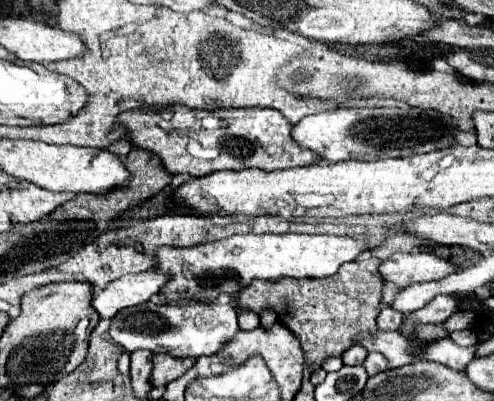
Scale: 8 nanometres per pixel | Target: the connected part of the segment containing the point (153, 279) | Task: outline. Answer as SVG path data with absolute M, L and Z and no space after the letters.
M154 269L142 273L126 273L126 277L120 277L118 281L110 283L104 291L100 291L92 299L92 307L102 319L112 319L120 309L148 301L166 285L166 281L168 275Z

